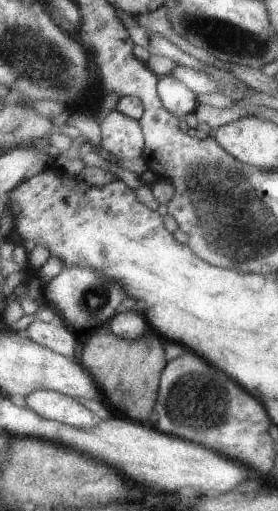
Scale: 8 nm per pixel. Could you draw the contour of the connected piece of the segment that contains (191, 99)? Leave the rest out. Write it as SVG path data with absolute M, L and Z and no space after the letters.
M175 76L161 77L158 92L164 106L181 119L185 119L187 114L196 113L200 106L195 92Z

